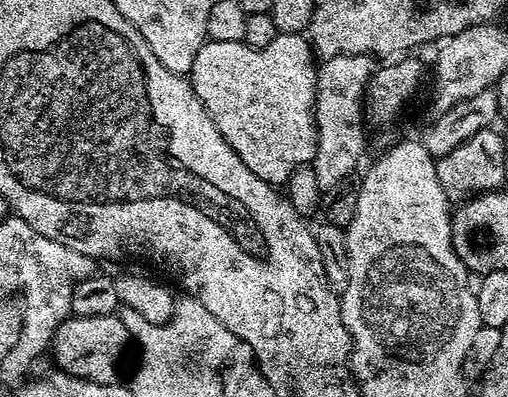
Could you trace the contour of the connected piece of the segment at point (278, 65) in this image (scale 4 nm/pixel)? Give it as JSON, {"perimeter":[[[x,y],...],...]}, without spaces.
{"perimeter":[[[279,34],[265,48],[246,46],[244,42],[206,41],[193,60],[189,81],[213,124],[225,140],[245,160],[249,172],[261,176],[270,186],[279,188],[302,166],[314,163],[319,131],[315,129],[315,80],[317,58],[302,34]]]}

